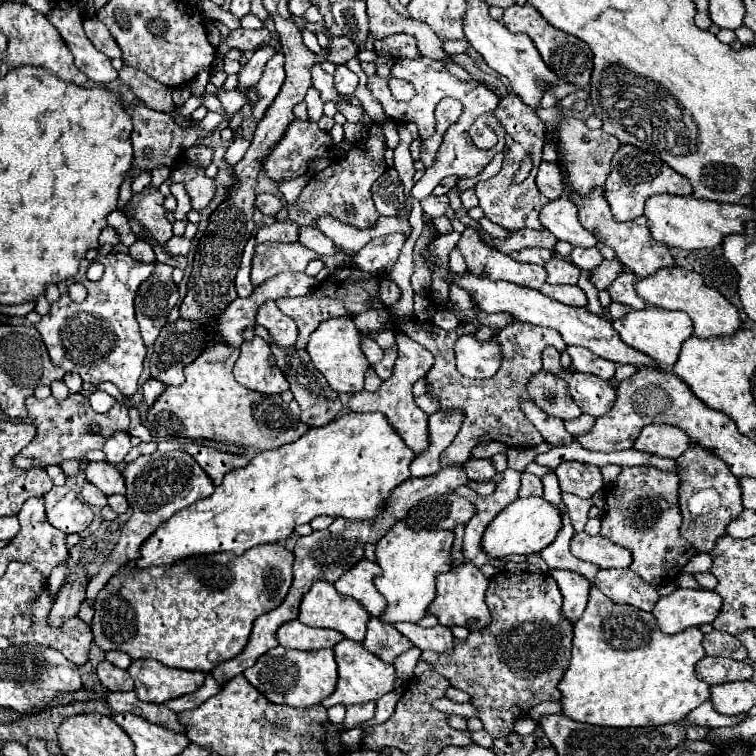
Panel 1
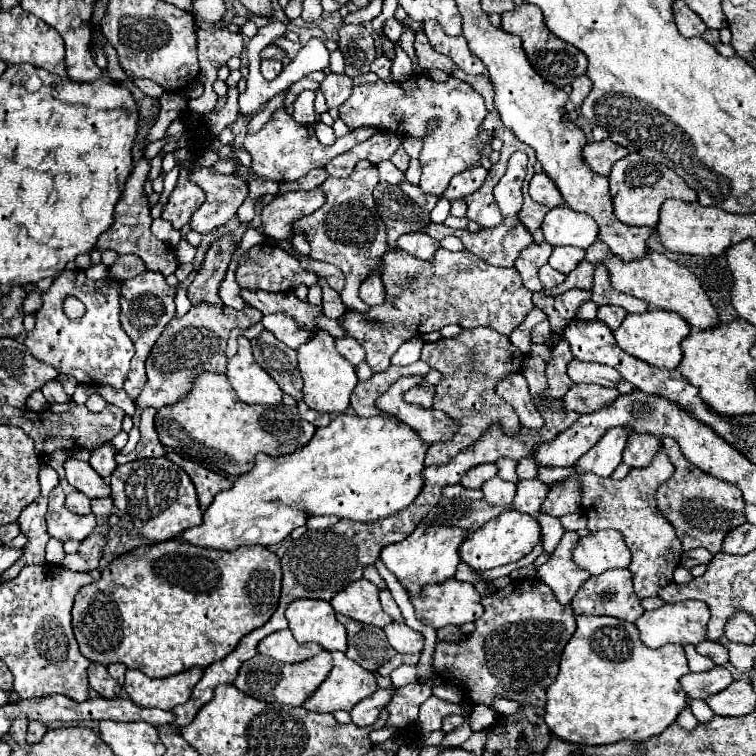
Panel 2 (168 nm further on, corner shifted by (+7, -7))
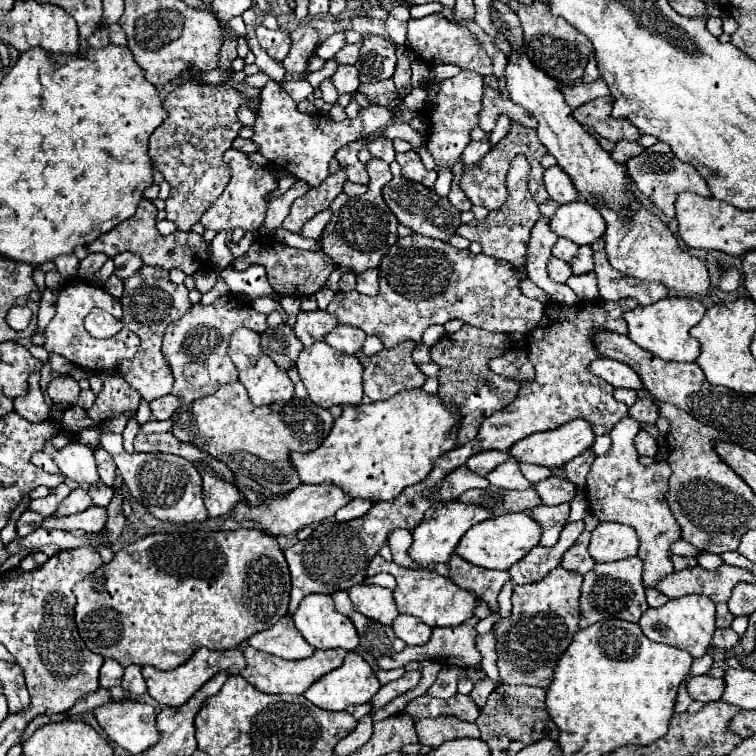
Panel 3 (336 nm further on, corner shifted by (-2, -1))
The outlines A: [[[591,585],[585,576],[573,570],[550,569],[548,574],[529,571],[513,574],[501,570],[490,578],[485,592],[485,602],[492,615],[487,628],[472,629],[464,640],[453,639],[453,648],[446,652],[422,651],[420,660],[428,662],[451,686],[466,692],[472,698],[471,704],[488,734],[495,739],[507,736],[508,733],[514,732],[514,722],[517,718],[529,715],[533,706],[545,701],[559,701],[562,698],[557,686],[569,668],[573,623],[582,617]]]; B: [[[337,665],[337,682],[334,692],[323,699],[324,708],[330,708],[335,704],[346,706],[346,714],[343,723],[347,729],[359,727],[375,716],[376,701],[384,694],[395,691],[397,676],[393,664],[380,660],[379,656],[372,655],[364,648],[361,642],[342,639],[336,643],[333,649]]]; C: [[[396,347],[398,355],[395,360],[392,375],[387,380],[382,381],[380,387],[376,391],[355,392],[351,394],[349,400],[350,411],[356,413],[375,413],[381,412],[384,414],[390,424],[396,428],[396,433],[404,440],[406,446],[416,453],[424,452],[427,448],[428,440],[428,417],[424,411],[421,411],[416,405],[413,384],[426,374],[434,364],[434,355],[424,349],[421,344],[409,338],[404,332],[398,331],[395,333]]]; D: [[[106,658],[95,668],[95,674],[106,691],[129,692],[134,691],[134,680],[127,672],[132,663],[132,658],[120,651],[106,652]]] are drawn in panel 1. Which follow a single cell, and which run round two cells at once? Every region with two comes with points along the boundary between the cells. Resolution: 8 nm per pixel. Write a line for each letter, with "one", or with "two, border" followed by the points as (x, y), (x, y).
A: two, border (549, 573), (556, 582), (562, 597), (561, 612), (569, 621), (573, 622)
B: two, border (375, 701), (352, 703), (346, 707)
C: one
D: two, border (104, 659), (115, 665), (126, 670)

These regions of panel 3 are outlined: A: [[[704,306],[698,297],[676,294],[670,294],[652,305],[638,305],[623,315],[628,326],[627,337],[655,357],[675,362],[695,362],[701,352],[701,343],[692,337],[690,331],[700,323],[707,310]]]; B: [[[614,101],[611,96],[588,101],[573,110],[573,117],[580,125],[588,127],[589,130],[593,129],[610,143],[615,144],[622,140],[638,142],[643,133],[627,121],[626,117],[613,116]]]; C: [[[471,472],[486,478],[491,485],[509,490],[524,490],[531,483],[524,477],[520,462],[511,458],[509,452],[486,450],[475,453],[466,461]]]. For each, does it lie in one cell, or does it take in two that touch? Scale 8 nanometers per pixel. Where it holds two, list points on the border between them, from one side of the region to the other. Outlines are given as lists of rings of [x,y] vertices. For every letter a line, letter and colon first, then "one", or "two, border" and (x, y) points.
A: one
B: one
C: two, border (510, 458), (498, 464), (484, 477)

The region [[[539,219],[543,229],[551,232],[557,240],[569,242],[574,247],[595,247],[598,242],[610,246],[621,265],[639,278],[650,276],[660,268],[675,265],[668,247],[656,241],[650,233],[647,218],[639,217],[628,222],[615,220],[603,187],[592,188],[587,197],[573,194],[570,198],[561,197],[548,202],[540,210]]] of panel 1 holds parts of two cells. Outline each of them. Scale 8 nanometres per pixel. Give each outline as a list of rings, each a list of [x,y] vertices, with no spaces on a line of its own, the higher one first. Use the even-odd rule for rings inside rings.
[[[603,187],[592,188],[587,197],[573,194],[570,199],[574,201],[579,210],[579,219],[584,228],[592,232],[599,242],[610,246],[616,254],[616,259],[625,269],[631,270],[639,278],[650,276],[650,274],[660,270],[660,268],[674,266],[675,260],[666,245],[661,244],[653,238],[647,224],[647,218],[639,217],[628,222],[617,222],[615,220],[610,205],[605,198]]]
[[[558,198],[542,207],[539,215],[540,223],[545,230],[553,234],[557,240],[569,242],[574,247],[590,248],[598,244],[592,232],[582,226],[579,210],[570,198]]]

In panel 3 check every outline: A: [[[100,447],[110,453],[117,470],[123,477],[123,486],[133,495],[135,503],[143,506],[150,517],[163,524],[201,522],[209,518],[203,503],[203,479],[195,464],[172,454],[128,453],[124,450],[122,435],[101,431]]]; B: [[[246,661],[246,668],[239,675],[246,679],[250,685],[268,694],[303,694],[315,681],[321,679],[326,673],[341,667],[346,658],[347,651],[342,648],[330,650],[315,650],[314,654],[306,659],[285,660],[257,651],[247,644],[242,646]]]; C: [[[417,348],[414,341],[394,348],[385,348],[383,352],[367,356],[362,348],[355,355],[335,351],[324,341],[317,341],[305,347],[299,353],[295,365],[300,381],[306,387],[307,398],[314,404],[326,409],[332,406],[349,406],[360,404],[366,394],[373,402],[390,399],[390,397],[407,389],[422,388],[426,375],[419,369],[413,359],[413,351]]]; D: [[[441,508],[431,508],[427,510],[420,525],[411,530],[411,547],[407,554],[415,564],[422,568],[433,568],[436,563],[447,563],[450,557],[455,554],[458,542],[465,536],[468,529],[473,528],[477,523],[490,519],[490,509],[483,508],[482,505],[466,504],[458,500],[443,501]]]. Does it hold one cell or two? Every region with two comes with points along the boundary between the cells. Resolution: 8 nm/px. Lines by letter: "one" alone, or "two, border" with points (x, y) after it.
A: one
B: one
C: two, border (355, 355), (362, 367), (362, 389), (365, 393)
D: one

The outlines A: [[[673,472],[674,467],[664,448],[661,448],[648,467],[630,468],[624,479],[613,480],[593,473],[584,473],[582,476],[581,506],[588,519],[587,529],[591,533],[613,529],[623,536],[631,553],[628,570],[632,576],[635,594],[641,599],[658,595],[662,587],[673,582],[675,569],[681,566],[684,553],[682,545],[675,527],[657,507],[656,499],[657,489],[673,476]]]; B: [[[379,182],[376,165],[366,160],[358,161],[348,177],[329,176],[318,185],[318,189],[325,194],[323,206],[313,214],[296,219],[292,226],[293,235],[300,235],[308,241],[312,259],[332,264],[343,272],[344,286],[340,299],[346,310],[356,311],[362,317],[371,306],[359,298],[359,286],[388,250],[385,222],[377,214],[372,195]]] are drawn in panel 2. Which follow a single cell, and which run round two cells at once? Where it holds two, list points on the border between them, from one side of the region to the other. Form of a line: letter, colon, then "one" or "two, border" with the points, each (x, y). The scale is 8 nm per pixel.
A: one
B: one

